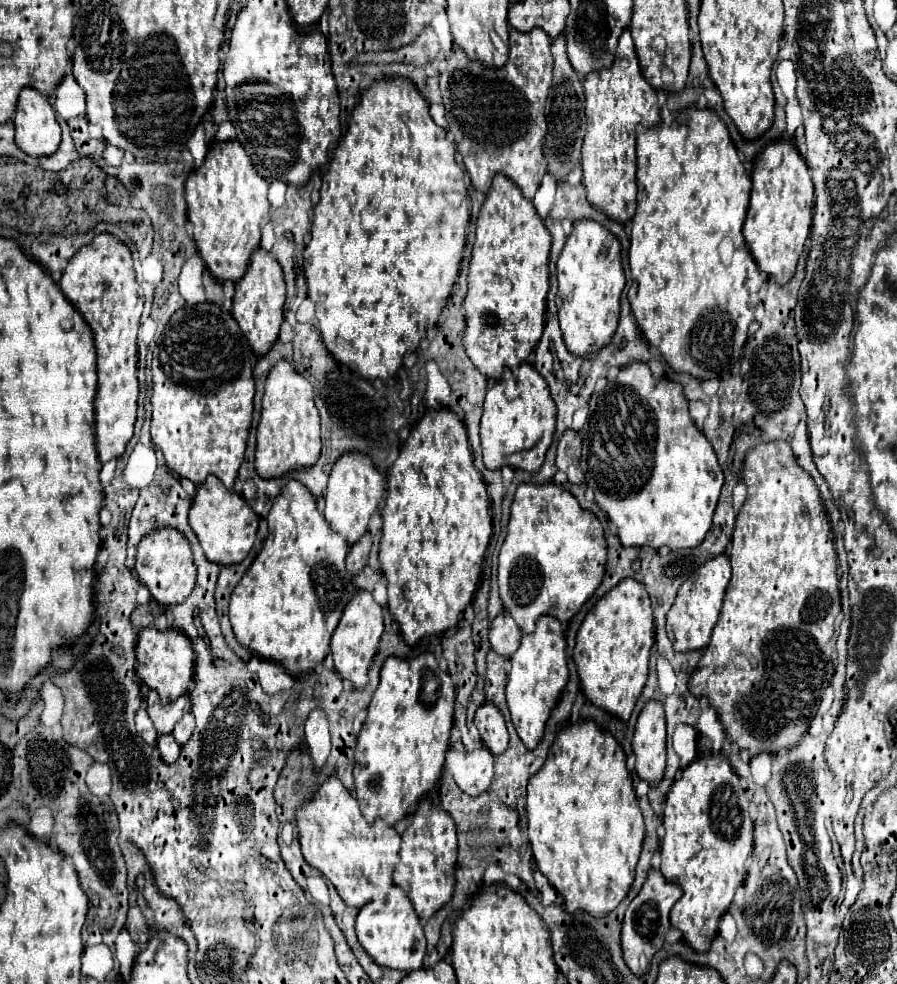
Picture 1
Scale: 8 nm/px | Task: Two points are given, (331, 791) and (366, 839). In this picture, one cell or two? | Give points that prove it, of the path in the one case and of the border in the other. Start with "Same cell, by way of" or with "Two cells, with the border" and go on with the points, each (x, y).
Same cell, by way of (332, 841), (354, 851)

